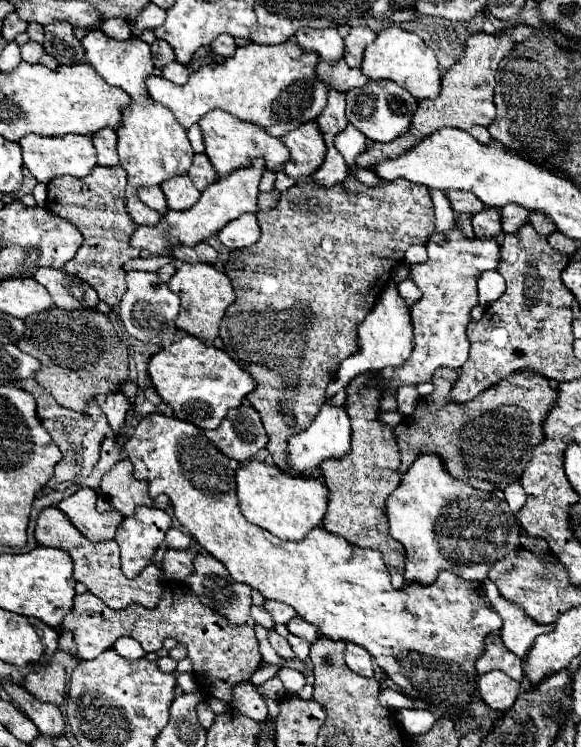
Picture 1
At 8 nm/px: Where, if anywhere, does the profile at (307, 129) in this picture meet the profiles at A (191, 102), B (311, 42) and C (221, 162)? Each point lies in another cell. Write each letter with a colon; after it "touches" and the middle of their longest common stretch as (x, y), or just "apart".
A: touches (298, 126)
B: apart
C: touches (287, 149)

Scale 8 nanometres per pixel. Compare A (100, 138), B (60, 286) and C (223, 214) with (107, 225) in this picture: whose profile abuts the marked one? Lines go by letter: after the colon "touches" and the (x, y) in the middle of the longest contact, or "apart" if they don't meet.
A: touches (108, 166)
B: touches (83, 280)
C: touches (130, 243)

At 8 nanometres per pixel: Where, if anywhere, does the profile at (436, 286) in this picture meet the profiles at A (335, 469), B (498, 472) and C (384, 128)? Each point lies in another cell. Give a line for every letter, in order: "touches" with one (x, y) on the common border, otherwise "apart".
A: touches (381, 380)
B: touches (445, 367)
C: apart

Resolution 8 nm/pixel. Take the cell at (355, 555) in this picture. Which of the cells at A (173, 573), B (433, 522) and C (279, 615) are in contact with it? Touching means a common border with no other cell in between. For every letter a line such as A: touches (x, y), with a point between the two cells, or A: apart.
A: touches (197, 542)
B: touches (439, 574)
C: touches (283, 602)

